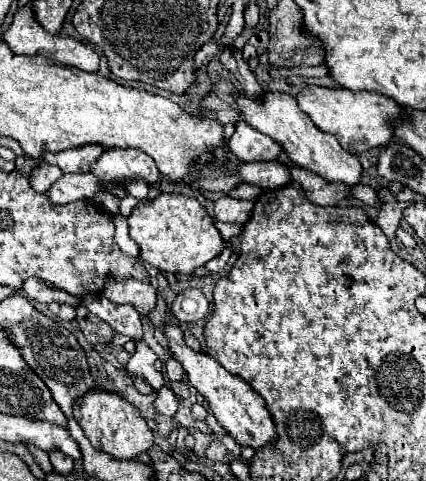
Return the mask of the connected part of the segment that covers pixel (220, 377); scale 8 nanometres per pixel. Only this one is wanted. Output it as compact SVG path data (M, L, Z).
M167 325L163 327L163 333L169 341L169 351L171 355L183 365L183 369L189 375L189 383L207 399L207 403L211 405L217 421L221 423L221 427L231 433L235 437L235 441L239 445L249 445L255 451L265 447L267 443L273 443L275 437L275 427L273 427L273 419L263 403L263 399L245 383L241 381L237 375L227 373L213 357L209 357L207 353L197 353L193 349L189 349L183 341L183 331L179 327Z

